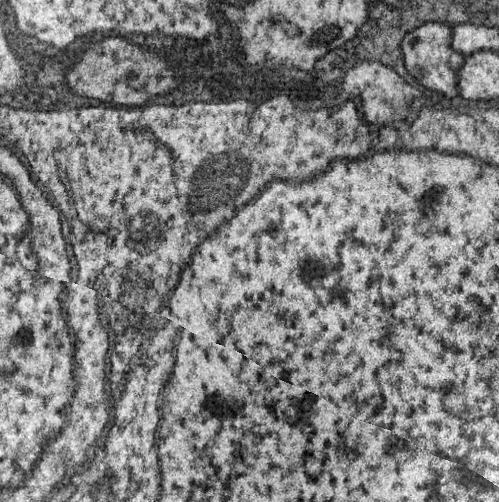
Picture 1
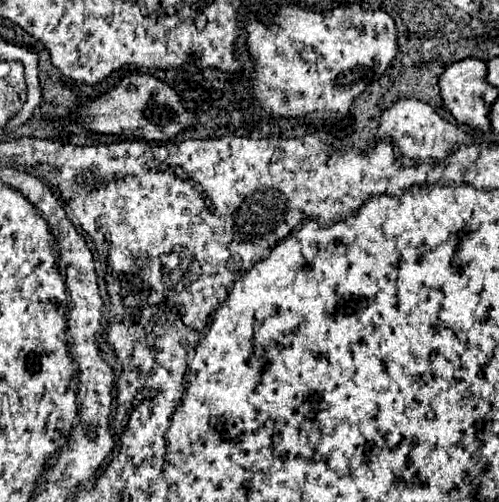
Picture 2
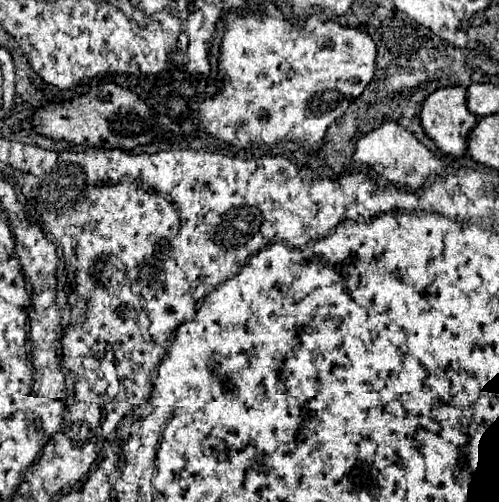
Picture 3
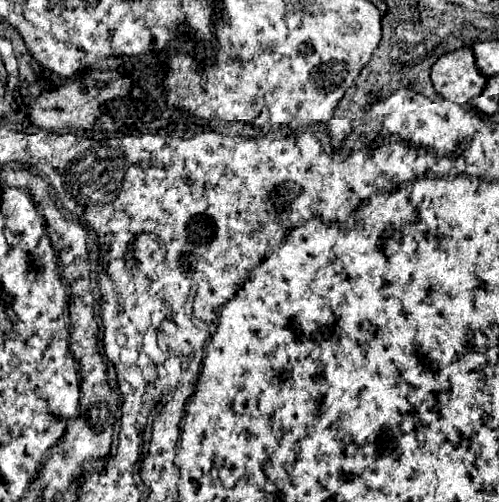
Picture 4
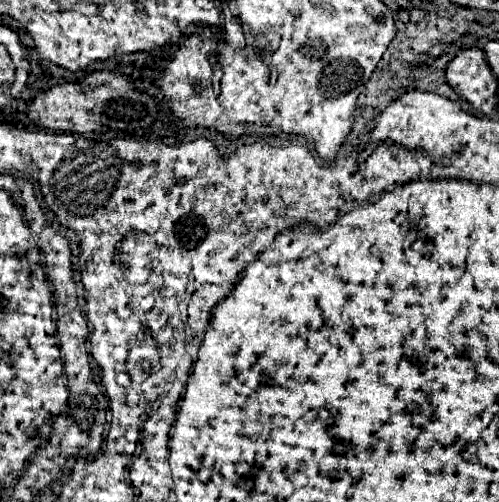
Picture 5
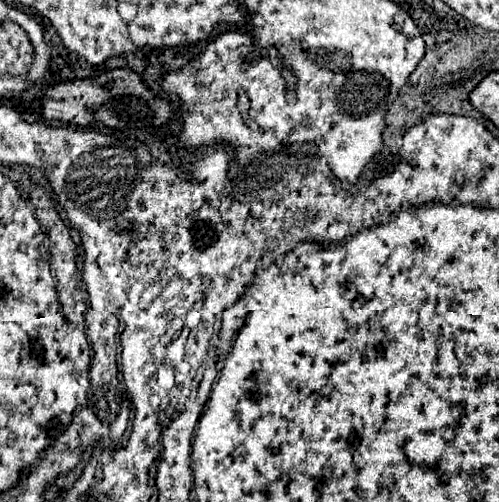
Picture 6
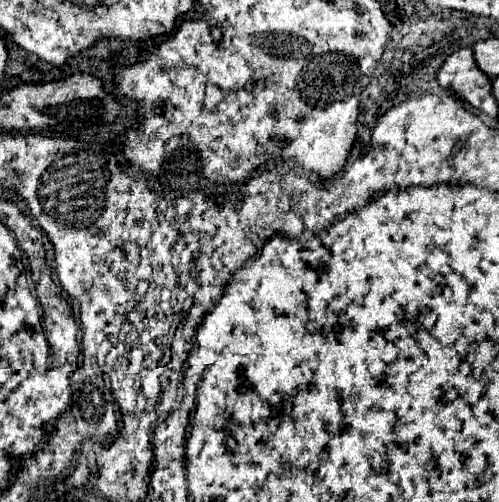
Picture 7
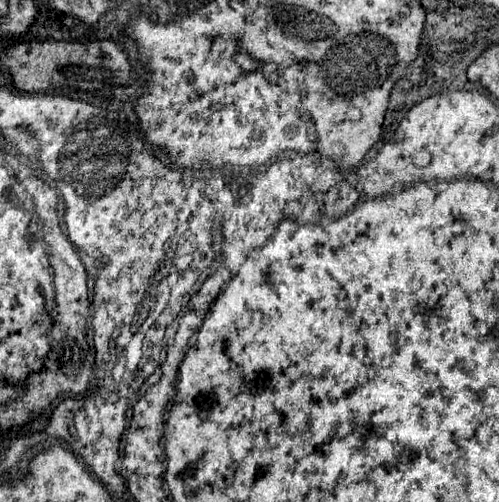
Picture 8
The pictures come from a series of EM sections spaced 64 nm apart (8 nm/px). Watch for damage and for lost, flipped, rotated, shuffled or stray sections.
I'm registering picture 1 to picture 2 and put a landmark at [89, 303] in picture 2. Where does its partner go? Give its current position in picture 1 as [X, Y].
[55, 266]

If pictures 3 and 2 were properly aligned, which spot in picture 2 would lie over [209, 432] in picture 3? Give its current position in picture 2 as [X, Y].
[219, 418]

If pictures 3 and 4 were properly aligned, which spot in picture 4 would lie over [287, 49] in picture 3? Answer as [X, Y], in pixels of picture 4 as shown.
[290, 22]

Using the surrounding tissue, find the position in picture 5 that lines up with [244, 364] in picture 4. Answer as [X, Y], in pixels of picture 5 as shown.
[234, 365]

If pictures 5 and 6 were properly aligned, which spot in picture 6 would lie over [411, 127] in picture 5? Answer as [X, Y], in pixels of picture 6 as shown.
[430, 147]

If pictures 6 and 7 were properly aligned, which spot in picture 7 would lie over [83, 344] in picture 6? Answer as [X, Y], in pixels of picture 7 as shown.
[42, 350]

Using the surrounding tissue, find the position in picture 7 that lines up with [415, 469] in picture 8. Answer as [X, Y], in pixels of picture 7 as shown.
[442, 479]

